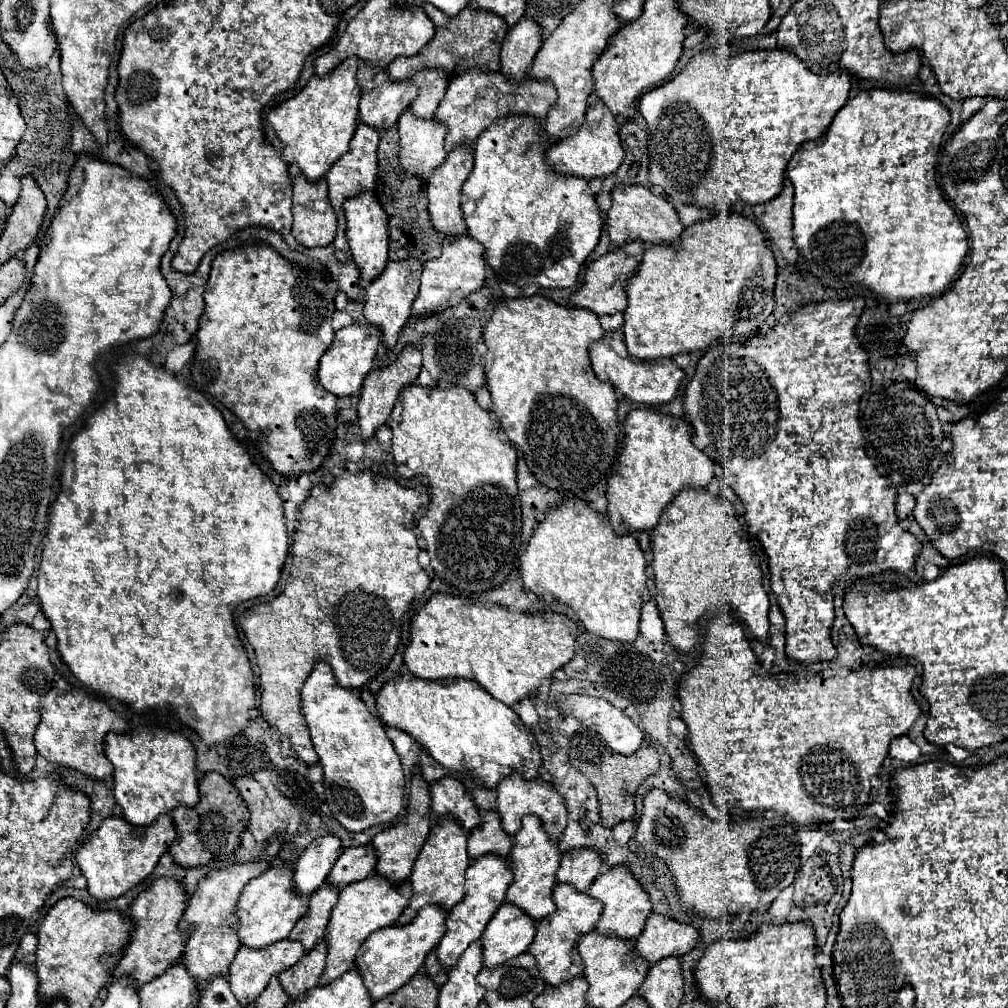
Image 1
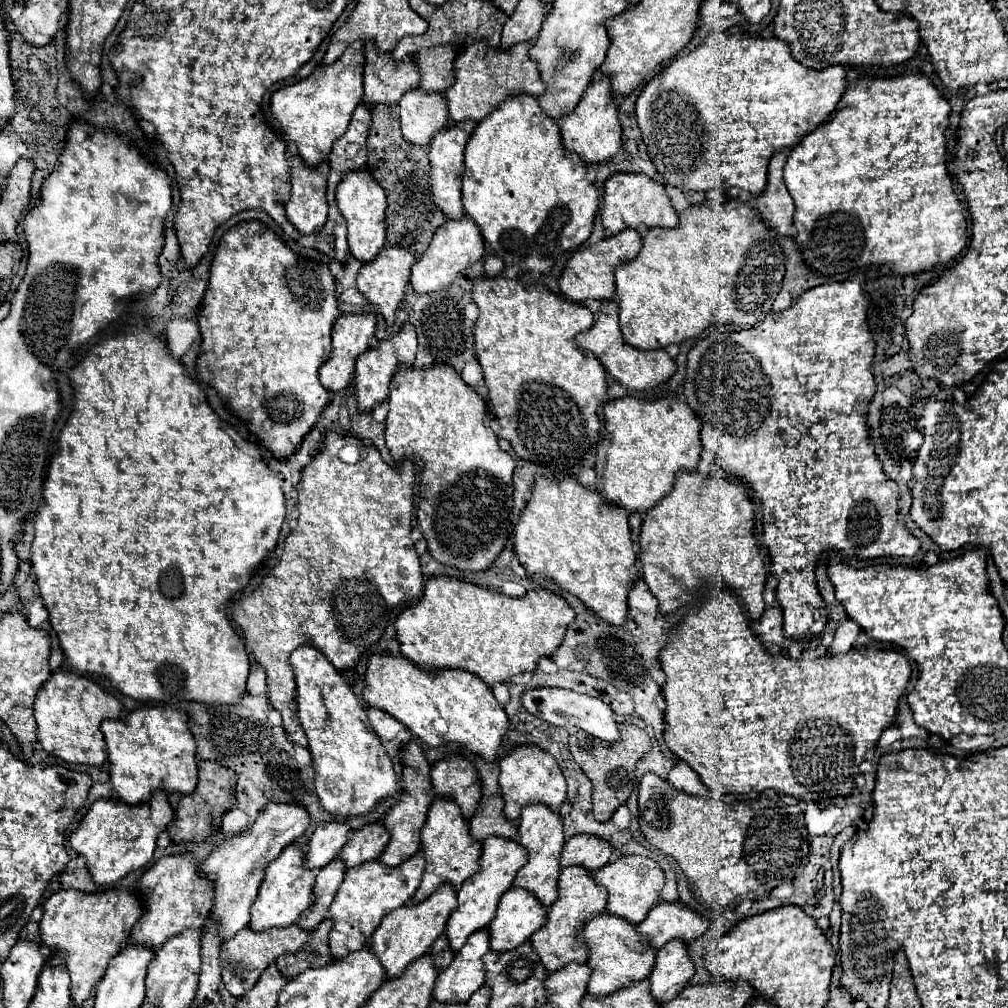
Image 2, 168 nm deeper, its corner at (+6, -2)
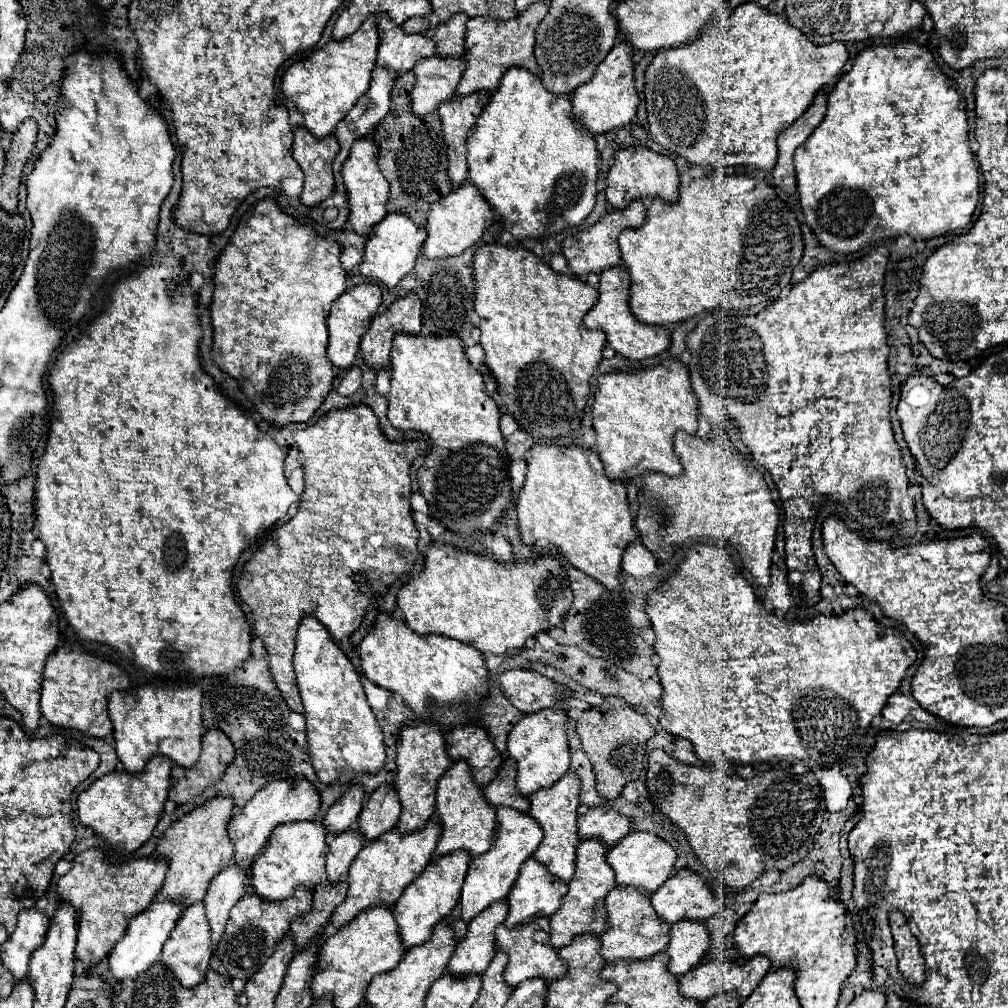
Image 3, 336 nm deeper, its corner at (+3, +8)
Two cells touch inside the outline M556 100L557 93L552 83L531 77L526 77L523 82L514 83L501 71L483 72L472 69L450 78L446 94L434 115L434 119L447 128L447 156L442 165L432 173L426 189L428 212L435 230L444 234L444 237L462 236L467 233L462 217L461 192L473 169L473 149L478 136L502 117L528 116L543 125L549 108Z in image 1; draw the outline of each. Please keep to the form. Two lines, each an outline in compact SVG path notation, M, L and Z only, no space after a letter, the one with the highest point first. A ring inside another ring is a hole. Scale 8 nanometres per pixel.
M465 70L462 74L450 78L446 94L436 110L434 119L447 128L445 150L449 153L463 145L474 149L478 136L502 117L528 116L543 125L549 108L556 100L556 89L548 81L526 77L523 82L514 83L501 71Z
M466 145L456 147L455 150L447 153L442 165L436 168L427 181L426 195L430 221L435 230L444 234L444 237L462 236L467 233L462 217L461 192L464 182L472 172L473 164L473 148L468 148Z

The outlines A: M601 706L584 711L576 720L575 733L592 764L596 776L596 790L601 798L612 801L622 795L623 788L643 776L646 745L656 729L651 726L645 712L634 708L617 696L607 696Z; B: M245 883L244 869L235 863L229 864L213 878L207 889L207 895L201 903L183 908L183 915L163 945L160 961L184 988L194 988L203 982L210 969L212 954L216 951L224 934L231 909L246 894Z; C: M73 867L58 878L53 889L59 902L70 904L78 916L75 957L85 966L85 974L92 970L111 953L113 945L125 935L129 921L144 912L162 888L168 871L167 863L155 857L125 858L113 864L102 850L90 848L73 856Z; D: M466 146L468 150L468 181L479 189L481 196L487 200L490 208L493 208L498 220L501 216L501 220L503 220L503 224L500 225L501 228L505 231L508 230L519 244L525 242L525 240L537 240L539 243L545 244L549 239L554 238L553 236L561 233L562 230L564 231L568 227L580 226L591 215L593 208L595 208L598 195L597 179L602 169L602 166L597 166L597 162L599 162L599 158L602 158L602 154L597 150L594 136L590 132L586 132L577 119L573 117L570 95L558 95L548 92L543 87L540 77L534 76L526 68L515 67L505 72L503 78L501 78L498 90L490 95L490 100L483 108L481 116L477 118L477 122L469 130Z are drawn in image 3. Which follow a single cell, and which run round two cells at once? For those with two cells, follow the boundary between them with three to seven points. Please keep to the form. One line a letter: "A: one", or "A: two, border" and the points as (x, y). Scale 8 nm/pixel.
A: one
B: two, border (202, 901), (205, 918), (209, 926), (209, 946), (212, 952)
C: one
D: one

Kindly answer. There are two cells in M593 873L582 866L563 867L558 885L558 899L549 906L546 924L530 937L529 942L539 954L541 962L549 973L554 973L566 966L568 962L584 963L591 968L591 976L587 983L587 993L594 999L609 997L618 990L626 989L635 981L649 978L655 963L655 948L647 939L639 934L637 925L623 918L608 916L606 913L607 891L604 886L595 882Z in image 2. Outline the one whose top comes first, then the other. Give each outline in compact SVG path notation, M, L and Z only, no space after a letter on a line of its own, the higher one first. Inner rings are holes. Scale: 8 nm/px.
M582 866L563 867L559 877L558 899L549 906L546 924L530 937L529 942L549 973L562 969L568 962L587 962L588 947L583 941L584 927L592 918L605 912L607 905L607 891L593 879L593 873Z
M606 911L585 925L583 941L587 943L587 965L591 968L587 993L594 999L609 997L610 994L633 985L635 981L649 978L654 969L655 948L650 945L647 937L638 933L637 925L623 918L608 916Z

